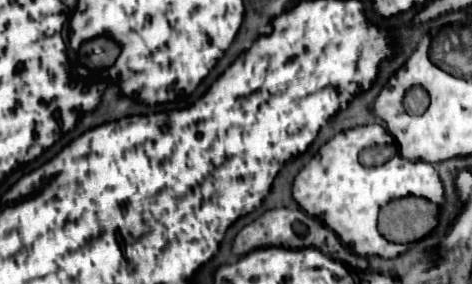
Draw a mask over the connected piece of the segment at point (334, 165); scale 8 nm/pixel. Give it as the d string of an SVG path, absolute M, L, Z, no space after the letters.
M381 124L357 126L347 132L337 134L313 156L313 160L297 174L293 182L295 202L311 216L321 218L345 246L355 250L361 256L381 256L395 258L403 254L409 246L389 242L381 236L377 228L377 214L383 204L395 198L421 196L435 204L445 202L445 188L439 178L439 172L429 162L411 162L403 156L393 156L385 164L365 166L359 156L365 148L387 146L391 144L391 134Z

